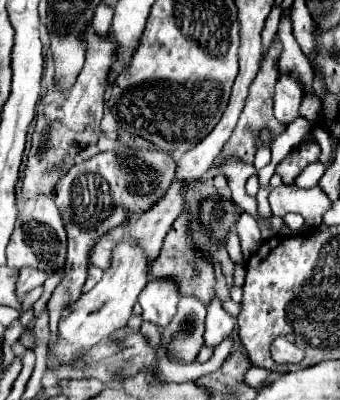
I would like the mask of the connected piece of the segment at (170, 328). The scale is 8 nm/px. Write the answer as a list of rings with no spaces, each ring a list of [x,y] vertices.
[[[195,296],[181,298],[177,314],[161,328],[161,340],[171,360],[193,362],[203,348],[205,304]]]

